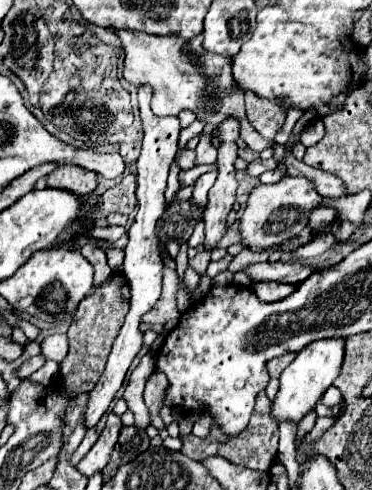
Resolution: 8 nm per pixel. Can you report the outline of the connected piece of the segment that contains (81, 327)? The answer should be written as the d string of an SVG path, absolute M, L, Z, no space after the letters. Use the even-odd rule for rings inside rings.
M113 274L99 290L91 292L87 298L81 300L79 308L73 314L73 322L67 330L69 338L69 352L59 364L59 374L61 374L61 388L69 394L81 394L89 392L99 376L105 370L107 356L111 352L111 346L115 342L115 336L119 334L119 328L123 326L123 320L127 316L129 308L129 286L123 274Z

